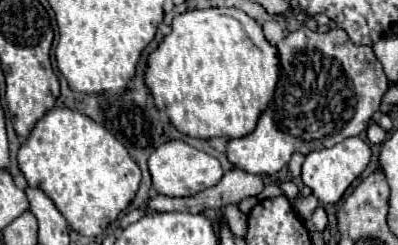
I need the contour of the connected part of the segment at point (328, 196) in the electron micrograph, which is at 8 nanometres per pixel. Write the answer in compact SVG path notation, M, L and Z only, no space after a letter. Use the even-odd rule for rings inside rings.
M355 136L355 138L347 138L345 142L339 142L333 148L325 148L325 150L317 150L305 156L303 162L303 184L309 186L313 190L313 196L319 198L321 204L327 202L339 202L341 196L345 194L345 190L351 186L351 182L355 178L361 176L361 172L367 168L371 160L371 148L369 144Z

